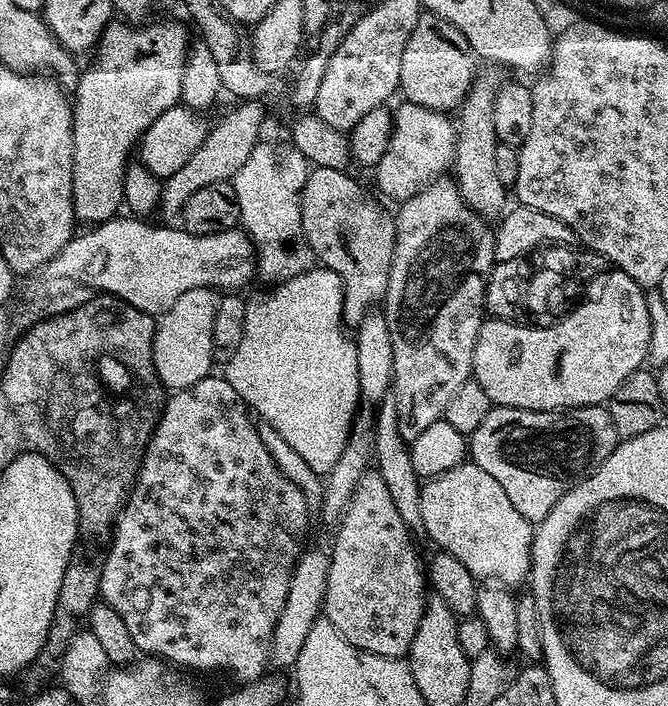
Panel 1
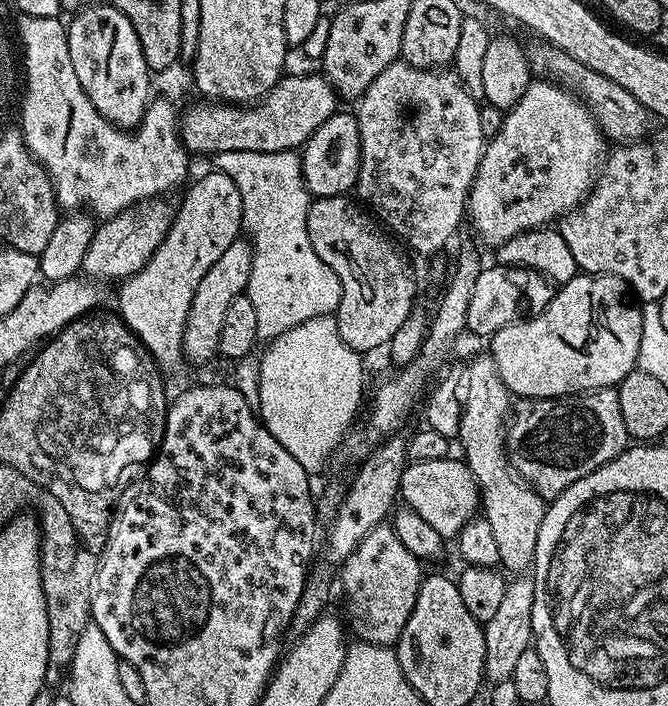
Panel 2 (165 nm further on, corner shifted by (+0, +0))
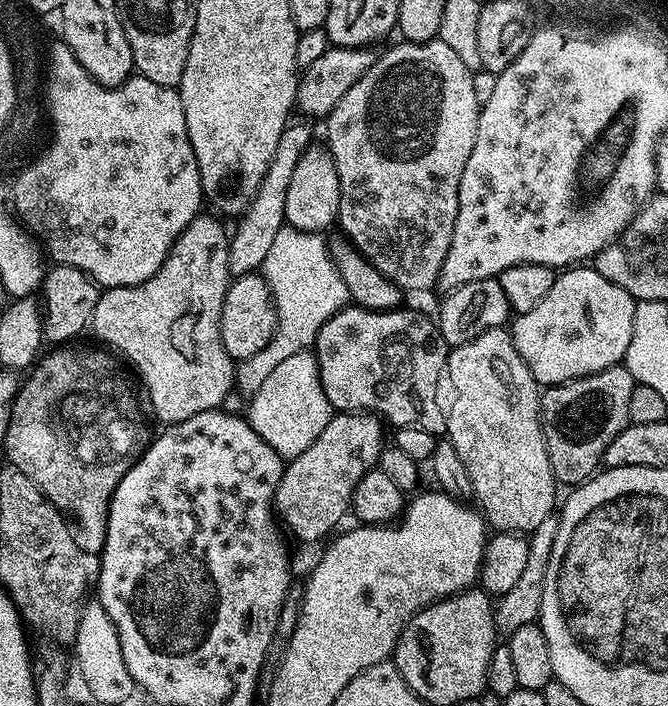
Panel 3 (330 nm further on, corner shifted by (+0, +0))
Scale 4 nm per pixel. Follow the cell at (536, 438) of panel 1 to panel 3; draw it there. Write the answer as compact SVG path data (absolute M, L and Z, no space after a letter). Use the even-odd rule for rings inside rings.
M617 366L543 389L540 425L557 485L579 486L601 467L606 446L630 423L630 394L636 385L630 370Z

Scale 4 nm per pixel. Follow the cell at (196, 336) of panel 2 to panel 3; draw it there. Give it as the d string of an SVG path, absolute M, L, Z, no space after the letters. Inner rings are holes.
M289 123L284 129L282 138L278 140L278 150L274 150L274 158L270 162L270 170L266 170L266 178L262 178L262 186L250 202L250 206L239 217L240 224L231 233L228 241L228 271L233 277L245 276L264 267L264 259L270 251L275 236L280 228L285 227L284 211L286 210L286 190L293 177L294 166L305 150L314 143L312 128L308 124Z

